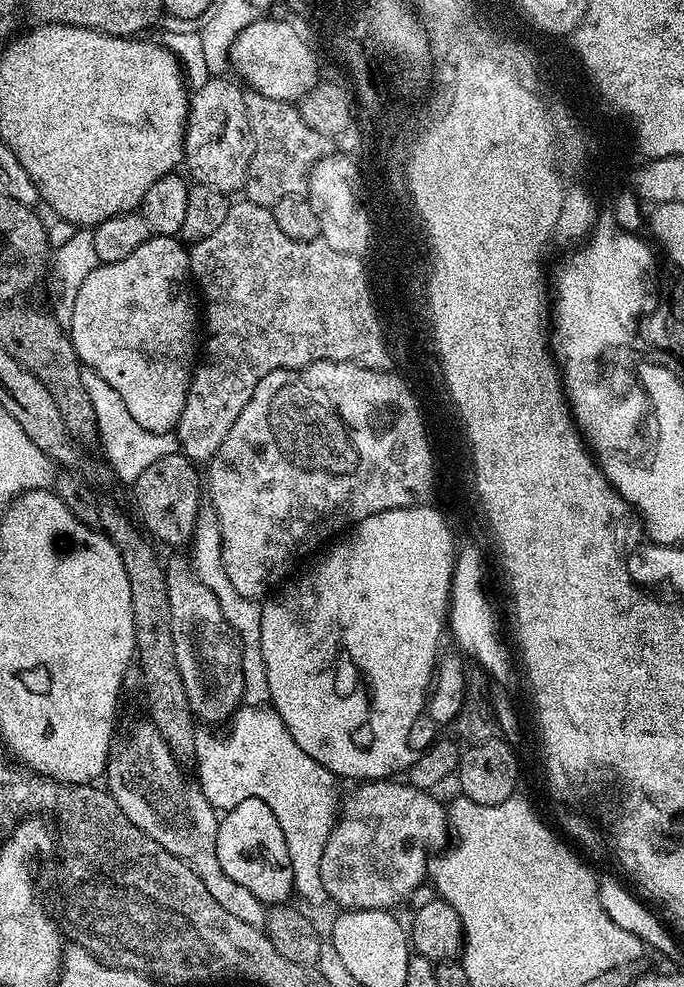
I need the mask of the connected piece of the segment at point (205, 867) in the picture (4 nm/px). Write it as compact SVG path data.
M151 722L136 724L132 736L126 737L121 744L119 741L108 757L106 790L138 830L154 838L158 846L170 850L179 860L187 860L192 865L198 878L206 882L206 890L222 902L225 910L230 910L230 914L243 922L263 925L265 905L254 898L246 886L238 886L238 882L222 870L222 862L216 857L216 835L220 825L217 809L200 793L199 783L180 768L183 768L181 761L170 754L170 746L166 746L156 725Z

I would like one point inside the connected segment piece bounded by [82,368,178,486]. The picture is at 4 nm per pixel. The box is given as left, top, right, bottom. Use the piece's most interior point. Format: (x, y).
(131, 449)

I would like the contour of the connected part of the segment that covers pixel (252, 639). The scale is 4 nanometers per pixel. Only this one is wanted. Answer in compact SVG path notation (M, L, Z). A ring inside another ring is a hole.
M201 503L196 513L196 534L190 541L192 556L190 563L200 580L218 598L222 614L232 631L236 633L242 650L242 670L244 671L244 699L248 706L264 706L270 701L270 682L266 682L266 662L262 658L262 630L260 629L261 605L255 600L246 598L234 590L230 578L226 575L226 566L222 562L222 538L218 526L218 514L211 503Z

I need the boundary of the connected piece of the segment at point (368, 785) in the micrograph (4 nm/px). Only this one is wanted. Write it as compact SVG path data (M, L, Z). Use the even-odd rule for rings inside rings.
M389 778L364 782L353 787L356 789L349 796L347 793L343 797L336 825L326 842L326 850L322 850L322 886L328 900L341 904L341 909L395 909L395 904L407 901L425 883L430 872L428 848L443 849L449 843L448 808L440 805L431 791L416 789L407 782L399 784L398 781Z

